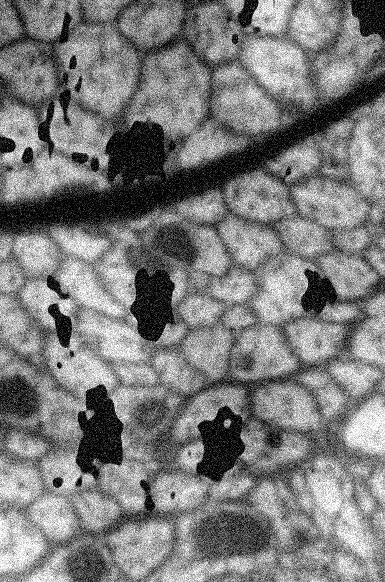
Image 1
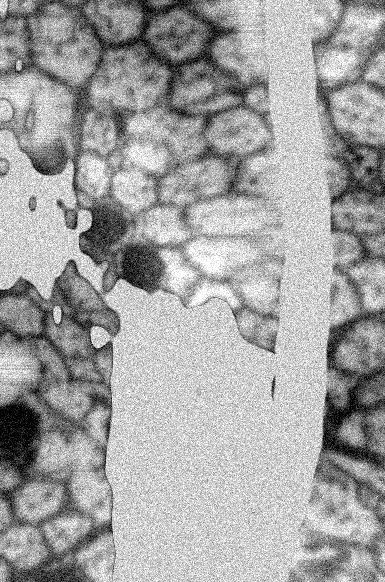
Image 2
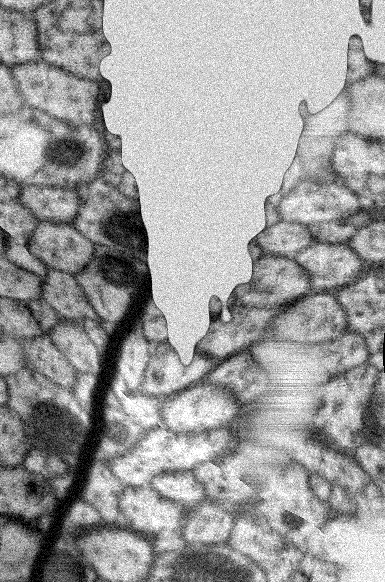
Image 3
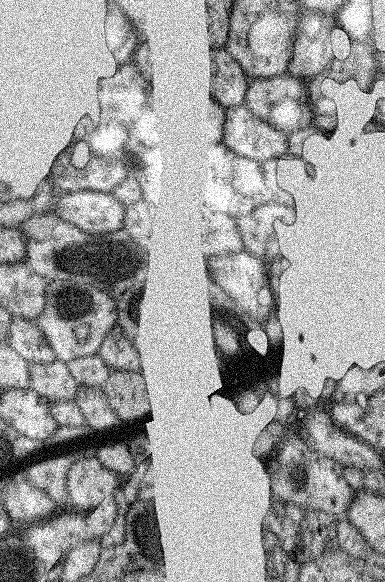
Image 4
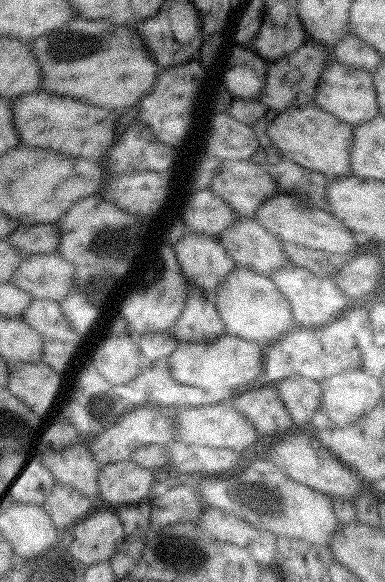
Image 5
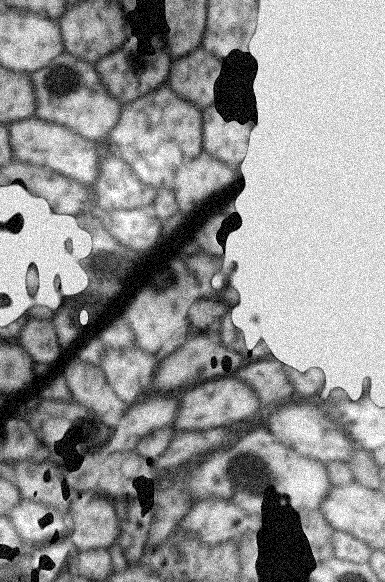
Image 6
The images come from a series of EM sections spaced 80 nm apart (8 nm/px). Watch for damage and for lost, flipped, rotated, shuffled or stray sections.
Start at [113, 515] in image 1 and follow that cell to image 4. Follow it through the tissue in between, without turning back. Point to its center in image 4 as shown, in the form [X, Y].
[25, 505]

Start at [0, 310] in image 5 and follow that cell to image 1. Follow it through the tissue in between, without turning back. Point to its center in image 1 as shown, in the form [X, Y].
[38, 254]

